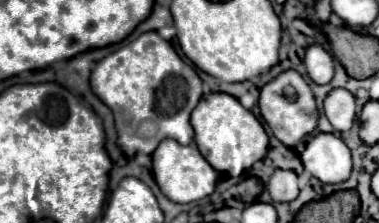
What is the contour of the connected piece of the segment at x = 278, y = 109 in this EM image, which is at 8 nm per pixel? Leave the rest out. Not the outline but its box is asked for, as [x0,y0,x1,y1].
[258,71,318,147]

